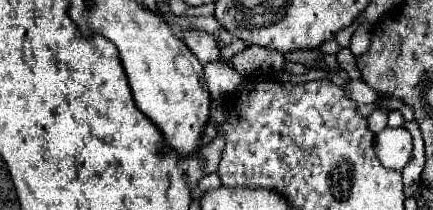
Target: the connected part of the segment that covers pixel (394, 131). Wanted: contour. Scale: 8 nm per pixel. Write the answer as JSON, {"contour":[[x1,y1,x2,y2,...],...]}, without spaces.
{"contour":[[404,126,384,128,376,134,376,156,384,168,404,170,412,160,412,136]]}

